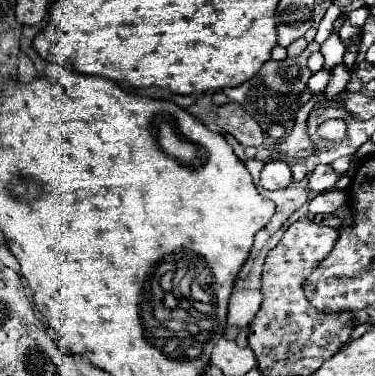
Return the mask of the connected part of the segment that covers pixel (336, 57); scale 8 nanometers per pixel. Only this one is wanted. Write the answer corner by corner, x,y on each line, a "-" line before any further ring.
344,20
335,22
332,34
321,44
320,51
325,59
324,68
328,71
332,71
335,66
343,61
345,46
342,44
338,33
343,22

